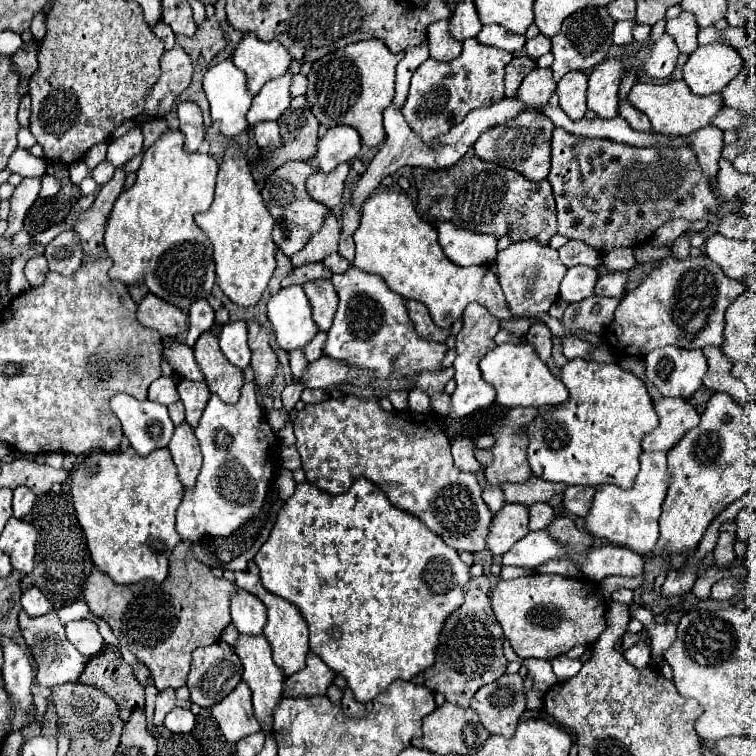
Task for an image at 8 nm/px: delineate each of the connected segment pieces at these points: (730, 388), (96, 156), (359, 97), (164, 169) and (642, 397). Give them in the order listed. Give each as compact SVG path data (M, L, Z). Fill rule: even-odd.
M704 348L704 356L708 360L708 372L704 376L704 386L712 392L724 392L734 398L736 404L748 404L748 392L744 384L732 376L732 360L724 356L720 348Z
M106 142L92 146L92 148L86 152L86 156L84 156L84 164L86 164L90 170L94 170L94 168L106 158L106 148L108 148Z
M364 40L316 60L308 74L306 92L312 114L326 128L340 124L352 126L358 130L366 146L378 146L386 136L382 126L382 112L394 98L396 64L402 58L404 52L388 52L388 48L380 40Z
M176 130L176 132L162 134L162 138L144 152L142 164L136 172L136 182L132 184L132 188L124 190L114 202L114 208L106 222L104 244L106 244L108 256L114 262L114 266L108 272L110 280L118 280L126 286L144 282L148 290L158 298L182 310L188 310L190 304L194 304L198 298L210 296L216 280L212 246L208 244L208 238L204 236L204 232L196 226L194 214L206 212L214 202L218 162L210 154L198 154L198 152L186 154L182 146L184 146L182 132Z
M574 358L560 372L570 398L538 414L528 426L528 464L534 476L568 486L614 484L632 488L638 476L642 438L658 426L658 416L642 380L618 364Z

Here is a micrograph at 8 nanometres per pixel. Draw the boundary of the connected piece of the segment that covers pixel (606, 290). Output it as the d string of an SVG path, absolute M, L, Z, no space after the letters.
M608 272L608 274L598 278L596 294L606 296L606 298L622 296L624 290L626 290L626 282L628 282L628 274L626 272Z

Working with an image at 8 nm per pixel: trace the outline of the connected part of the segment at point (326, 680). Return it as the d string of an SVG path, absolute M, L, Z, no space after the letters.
M308 652L306 656L306 666L298 670L296 674L288 676L284 680L284 696L286 698L302 698L302 696L316 696L316 694L326 694L326 688L334 680L334 670L330 670L322 660Z

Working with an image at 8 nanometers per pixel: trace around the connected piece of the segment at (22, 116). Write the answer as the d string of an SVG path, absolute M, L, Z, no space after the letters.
M24 96L20 100L20 110L18 110L18 124L22 128L30 126L30 96Z

